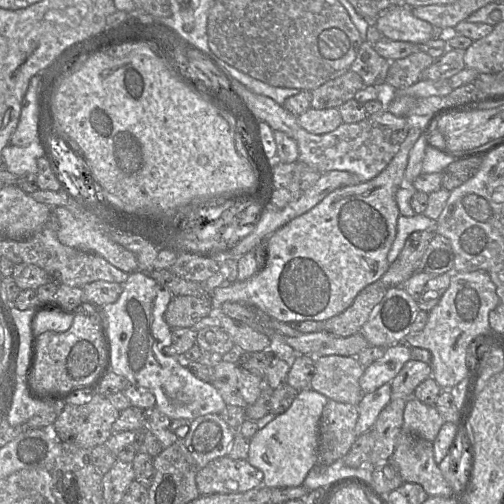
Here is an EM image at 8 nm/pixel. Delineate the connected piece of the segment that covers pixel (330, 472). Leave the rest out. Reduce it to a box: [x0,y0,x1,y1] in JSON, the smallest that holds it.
[302,459,374,491]

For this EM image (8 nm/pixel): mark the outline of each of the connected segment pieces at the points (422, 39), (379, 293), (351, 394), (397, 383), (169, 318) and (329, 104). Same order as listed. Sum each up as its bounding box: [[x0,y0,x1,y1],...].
[[372,4,446,48],[322,280,388,337],[310,357,364,405],[390,359,432,398],[164,296,212,329],[311,71,364,110]]

